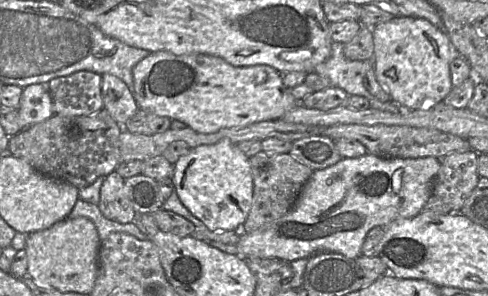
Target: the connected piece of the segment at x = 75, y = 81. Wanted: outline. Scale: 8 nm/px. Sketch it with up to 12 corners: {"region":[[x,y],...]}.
{"region":[[80,70],[50,80],[54,114],[103,109],[102,77]]}

